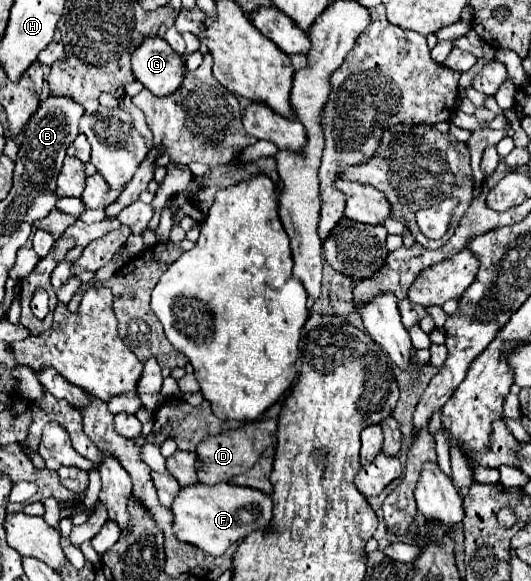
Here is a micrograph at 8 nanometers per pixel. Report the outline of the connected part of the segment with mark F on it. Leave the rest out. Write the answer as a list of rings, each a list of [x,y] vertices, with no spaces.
[[[199,483],[191,485],[187,489],[181,489],[173,501],[171,507],[175,515],[175,535],[181,541],[187,541],[213,557],[223,555],[229,545],[235,541],[243,541],[249,533],[261,531],[261,529],[271,529],[271,519],[273,519],[273,501],[271,495],[251,489],[251,487],[239,487],[239,485],[229,485],[229,483],[219,483],[215,487]]]

